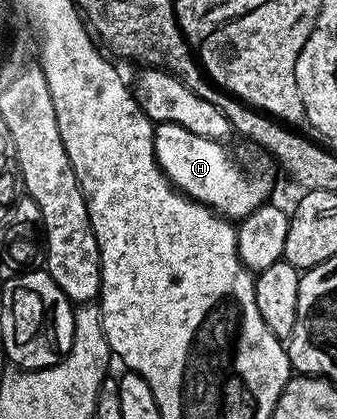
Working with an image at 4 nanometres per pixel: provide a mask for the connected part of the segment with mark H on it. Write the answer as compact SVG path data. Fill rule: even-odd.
M155 125L155 154L171 184L186 197L208 205L220 217L242 219L260 209L270 198L267 196L271 193L271 181L255 173L246 173L231 158L227 147L222 141L193 135L193 131L185 131L180 125Z

